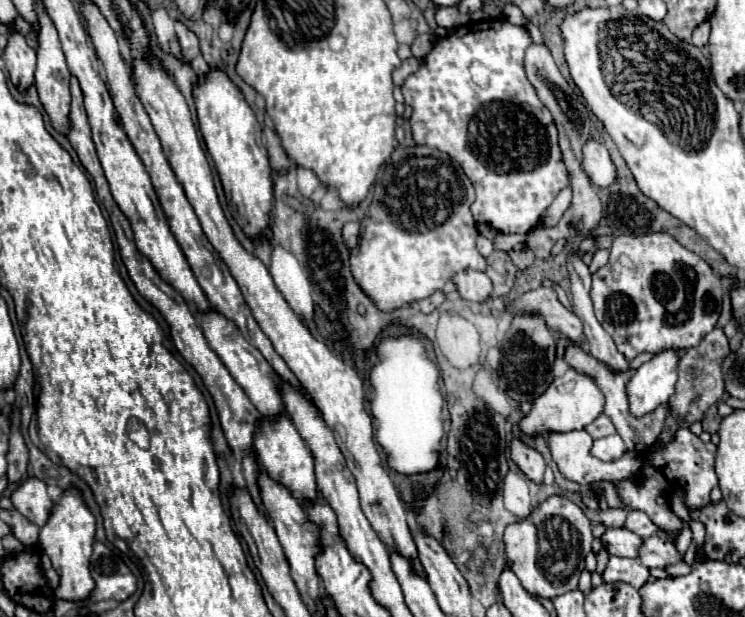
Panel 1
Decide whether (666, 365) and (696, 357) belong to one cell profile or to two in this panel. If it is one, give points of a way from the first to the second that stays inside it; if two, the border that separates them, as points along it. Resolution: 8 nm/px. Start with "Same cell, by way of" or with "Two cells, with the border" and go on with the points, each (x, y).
Two cells, with the border (668, 402), (674, 396), (675, 393), (675, 386), (678, 382), (677, 364), (680, 360), (680, 357), (685, 353), (685, 350)

